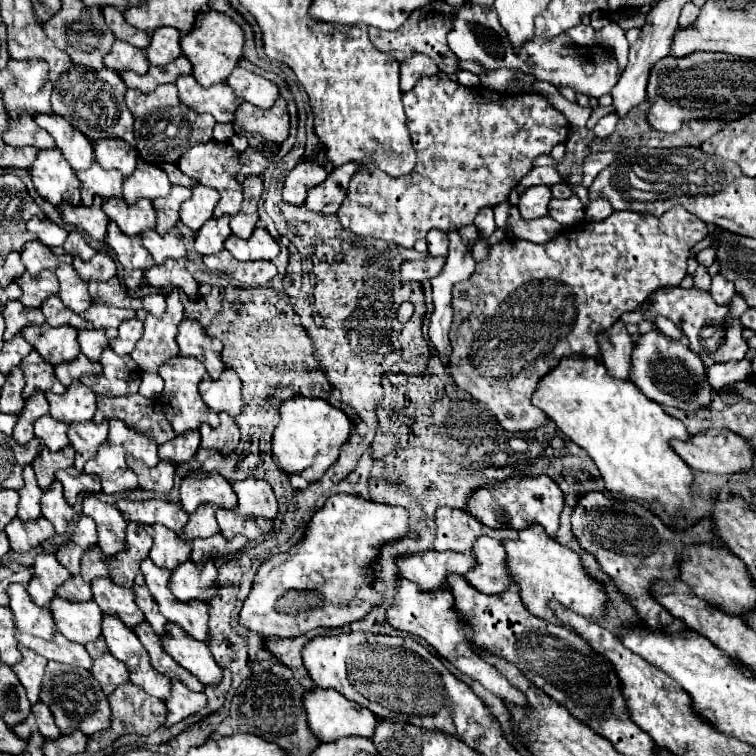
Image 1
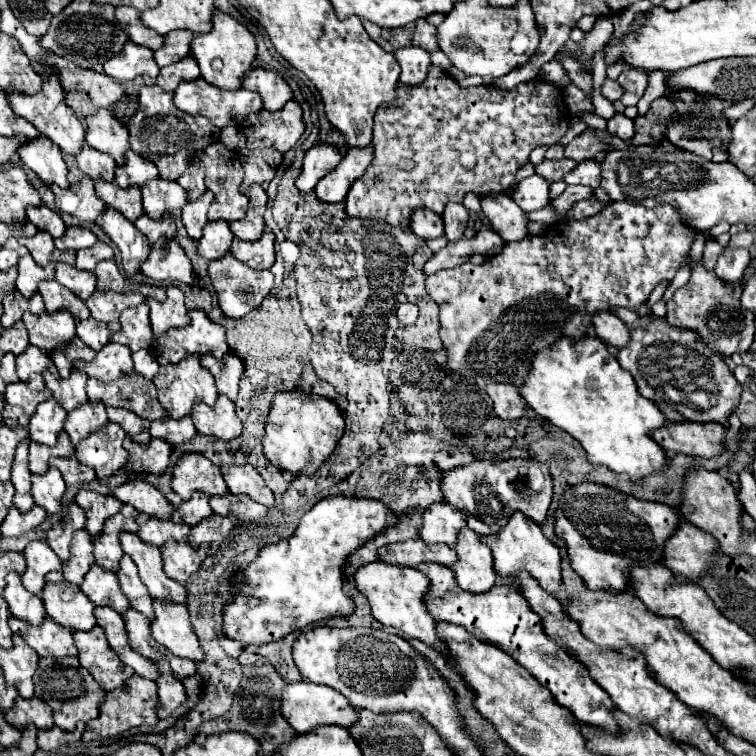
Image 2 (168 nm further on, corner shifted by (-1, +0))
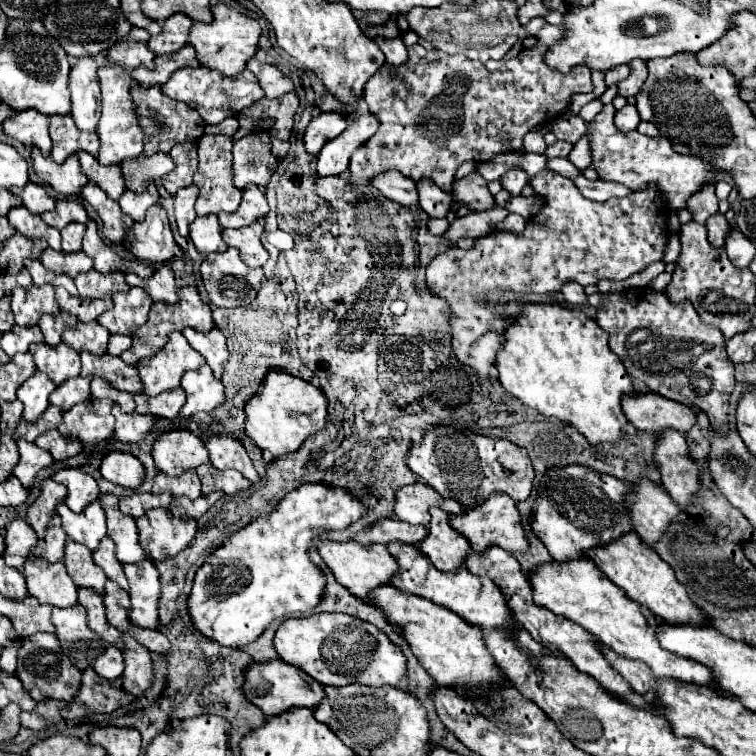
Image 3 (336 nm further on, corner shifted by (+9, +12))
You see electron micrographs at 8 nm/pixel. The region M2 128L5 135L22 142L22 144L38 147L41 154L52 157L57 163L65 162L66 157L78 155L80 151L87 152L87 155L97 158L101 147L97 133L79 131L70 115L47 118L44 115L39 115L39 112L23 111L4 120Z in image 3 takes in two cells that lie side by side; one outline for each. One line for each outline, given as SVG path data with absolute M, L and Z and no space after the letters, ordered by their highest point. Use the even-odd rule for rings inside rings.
M35 111L18 112L2 124L3 132L22 144L38 147L41 154L51 157L52 139L49 136L49 118Z
M72 116L49 118L49 136L52 139L51 157L54 162L63 163L66 157L78 155L80 151L98 157L101 143L97 133L81 132Z

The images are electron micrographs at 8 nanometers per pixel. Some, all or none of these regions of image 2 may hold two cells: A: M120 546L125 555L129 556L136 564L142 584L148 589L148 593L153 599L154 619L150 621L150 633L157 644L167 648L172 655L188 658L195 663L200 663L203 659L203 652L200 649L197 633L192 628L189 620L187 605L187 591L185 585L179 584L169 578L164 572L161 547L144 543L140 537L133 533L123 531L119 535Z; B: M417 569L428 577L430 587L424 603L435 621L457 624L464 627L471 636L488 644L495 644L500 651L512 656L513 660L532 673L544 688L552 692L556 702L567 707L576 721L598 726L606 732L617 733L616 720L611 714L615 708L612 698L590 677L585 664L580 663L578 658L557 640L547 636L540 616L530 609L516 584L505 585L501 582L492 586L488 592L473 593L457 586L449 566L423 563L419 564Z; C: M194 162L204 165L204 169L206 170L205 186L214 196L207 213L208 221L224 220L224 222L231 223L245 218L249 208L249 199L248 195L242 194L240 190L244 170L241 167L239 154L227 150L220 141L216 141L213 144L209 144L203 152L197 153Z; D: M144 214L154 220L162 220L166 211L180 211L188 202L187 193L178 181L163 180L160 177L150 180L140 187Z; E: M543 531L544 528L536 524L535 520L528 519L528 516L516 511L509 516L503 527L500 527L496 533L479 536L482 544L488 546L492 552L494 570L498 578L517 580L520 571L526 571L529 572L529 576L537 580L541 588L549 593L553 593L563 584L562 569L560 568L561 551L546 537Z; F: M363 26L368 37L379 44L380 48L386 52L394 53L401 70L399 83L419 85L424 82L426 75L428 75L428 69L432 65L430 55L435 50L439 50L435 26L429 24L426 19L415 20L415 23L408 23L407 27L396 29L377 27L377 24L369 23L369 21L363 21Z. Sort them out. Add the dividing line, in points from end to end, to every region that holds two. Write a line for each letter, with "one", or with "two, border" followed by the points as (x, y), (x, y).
A: two, border (153, 599), (168, 599), (185, 605)
B: one
C: one
D: one
E: one
F: two, border (395, 53), (400, 47), (404, 46), (421, 47), (430, 53)

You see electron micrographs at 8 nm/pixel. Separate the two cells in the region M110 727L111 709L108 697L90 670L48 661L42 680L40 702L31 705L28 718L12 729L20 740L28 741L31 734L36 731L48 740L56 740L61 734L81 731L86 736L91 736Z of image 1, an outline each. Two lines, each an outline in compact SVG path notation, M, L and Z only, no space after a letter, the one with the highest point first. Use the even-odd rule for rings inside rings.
M48 661L42 680L40 702L50 708L61 734L81 731L91 736L111 727L111 709L106 693L90 670L74 668L57 661Z
M37 702L31 705L28 718L15 725L13 732L20 740L28 741L33 732L38 731L48 740L56 740L61 736L58 724L55 724L50 708L43 702Z

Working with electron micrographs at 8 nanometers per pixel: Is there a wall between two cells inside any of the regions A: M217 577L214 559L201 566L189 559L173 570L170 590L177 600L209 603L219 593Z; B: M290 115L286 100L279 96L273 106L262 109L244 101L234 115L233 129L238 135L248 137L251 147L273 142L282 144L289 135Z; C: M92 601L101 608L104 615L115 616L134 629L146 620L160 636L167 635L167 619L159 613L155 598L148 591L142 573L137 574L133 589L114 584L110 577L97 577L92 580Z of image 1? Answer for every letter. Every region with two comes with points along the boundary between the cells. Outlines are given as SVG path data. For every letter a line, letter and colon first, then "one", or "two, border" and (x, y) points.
A: one
B: one
C: two, border (132, 589), (135, 602), (145, 619)

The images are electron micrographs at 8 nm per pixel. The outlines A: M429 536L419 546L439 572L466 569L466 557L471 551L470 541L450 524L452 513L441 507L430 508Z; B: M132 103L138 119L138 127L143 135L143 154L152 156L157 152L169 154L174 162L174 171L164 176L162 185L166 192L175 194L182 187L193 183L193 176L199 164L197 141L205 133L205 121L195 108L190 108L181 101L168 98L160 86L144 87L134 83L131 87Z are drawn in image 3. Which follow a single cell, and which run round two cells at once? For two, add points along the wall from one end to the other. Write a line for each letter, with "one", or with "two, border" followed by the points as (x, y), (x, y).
A: one
B: two, border (196, 141), (176, 143), (169, 150), (169, 153)

